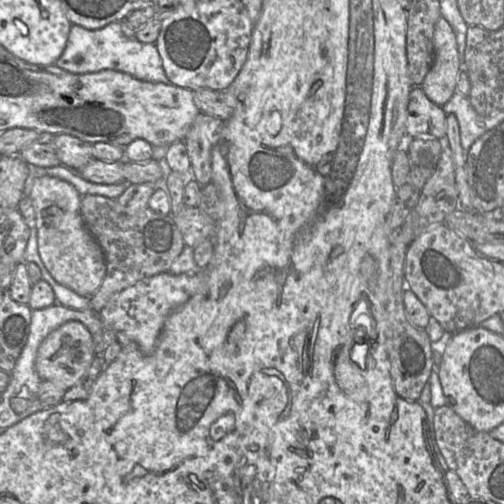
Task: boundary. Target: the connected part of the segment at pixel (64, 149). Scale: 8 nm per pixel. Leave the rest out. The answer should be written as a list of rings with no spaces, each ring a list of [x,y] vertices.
[[[71,134],[54,135],[51,143],[62,165],[79,171],[93,159],[93,146]]]

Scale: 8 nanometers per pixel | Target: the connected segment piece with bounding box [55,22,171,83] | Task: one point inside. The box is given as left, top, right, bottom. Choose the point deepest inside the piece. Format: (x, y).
(86, 50)

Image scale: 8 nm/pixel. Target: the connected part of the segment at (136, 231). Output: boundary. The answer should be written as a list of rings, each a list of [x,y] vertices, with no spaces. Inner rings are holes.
[[[91,194],[81,197],[81,213],[88,230],[102,248],[106,261],[102,284],[90,298],[91,309],[97,313],[115,294],[137,281],[169,271],[185,247],[172,214],[162,215],[149,207],[127,214],[116,199]]]

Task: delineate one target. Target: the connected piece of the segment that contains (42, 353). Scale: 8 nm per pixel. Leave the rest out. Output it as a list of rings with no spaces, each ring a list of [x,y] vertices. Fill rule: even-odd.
[[[68,321],[41,342],[35,368],[42,381],[51,381],[67,391],[85,375],[94,357],[93,337],[87,327],[79,321]]]

